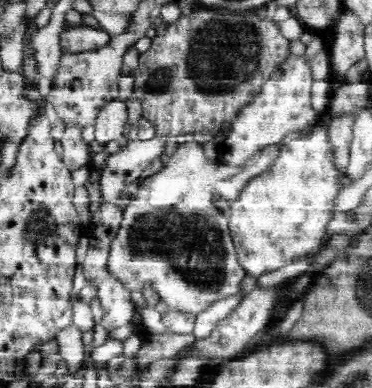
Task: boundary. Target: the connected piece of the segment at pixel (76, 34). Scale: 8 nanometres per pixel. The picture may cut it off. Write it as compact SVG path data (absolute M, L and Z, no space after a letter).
M83 25L61 32L61 44L70 53L101 50L111 44L111 38L113 35L99 26L93 28Z

